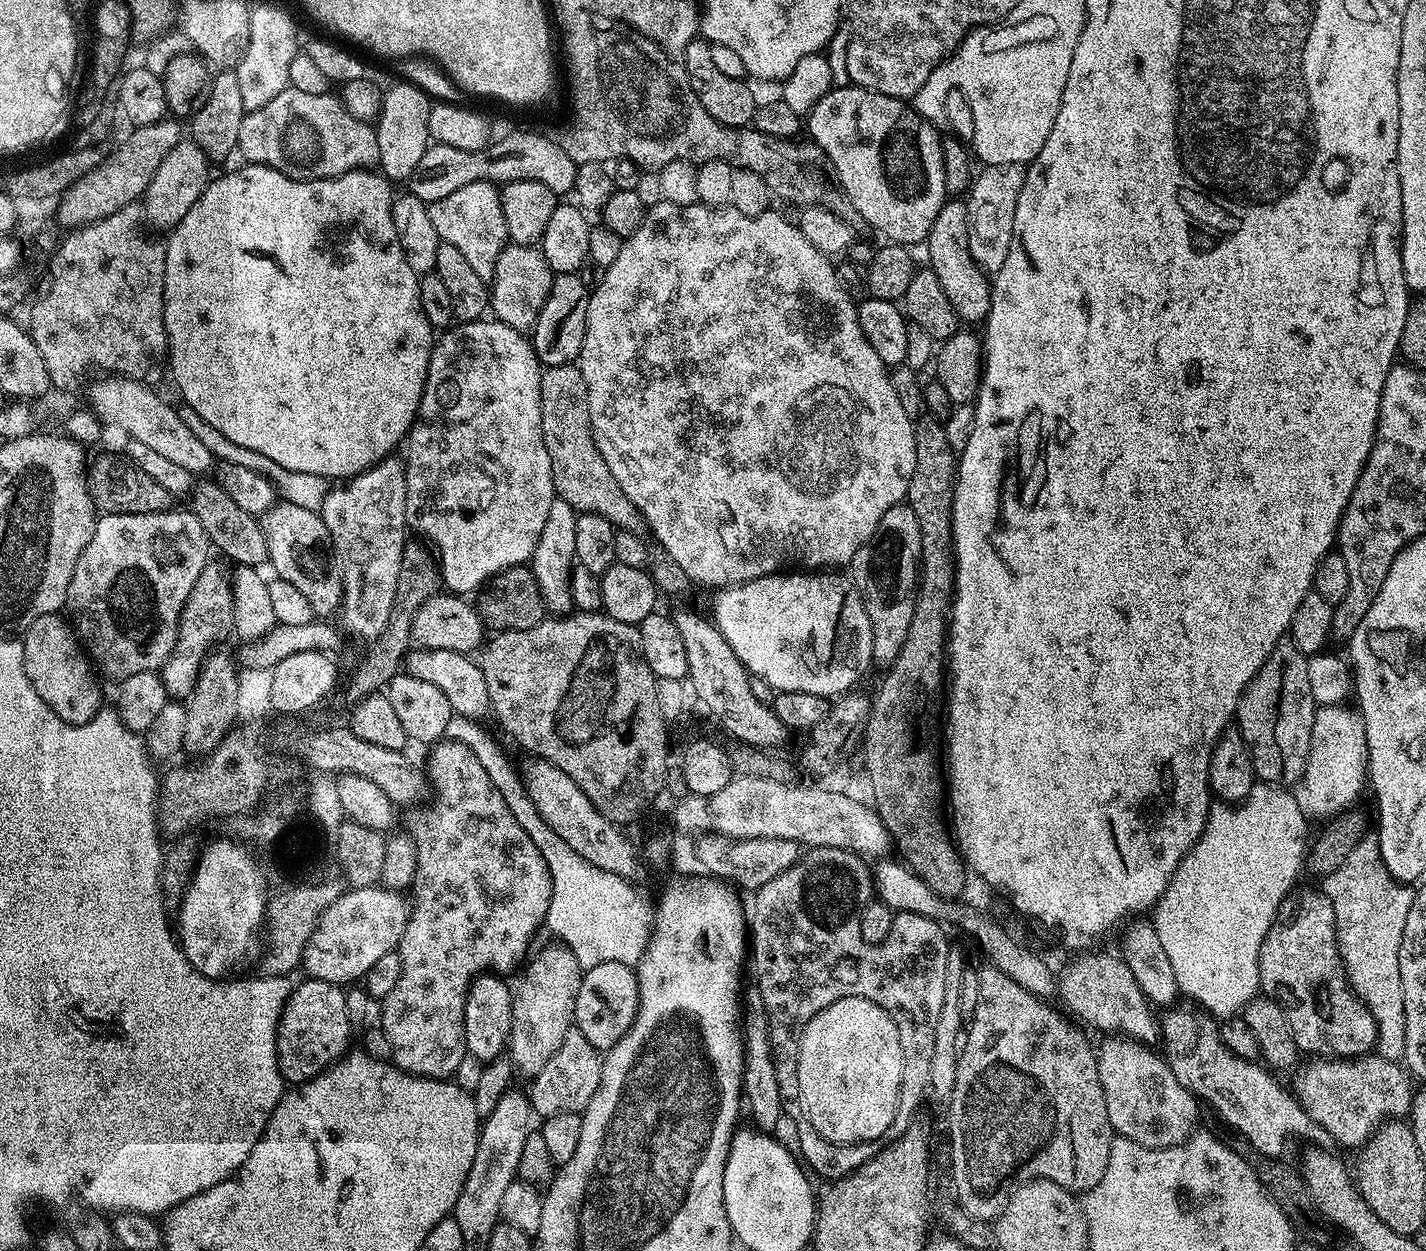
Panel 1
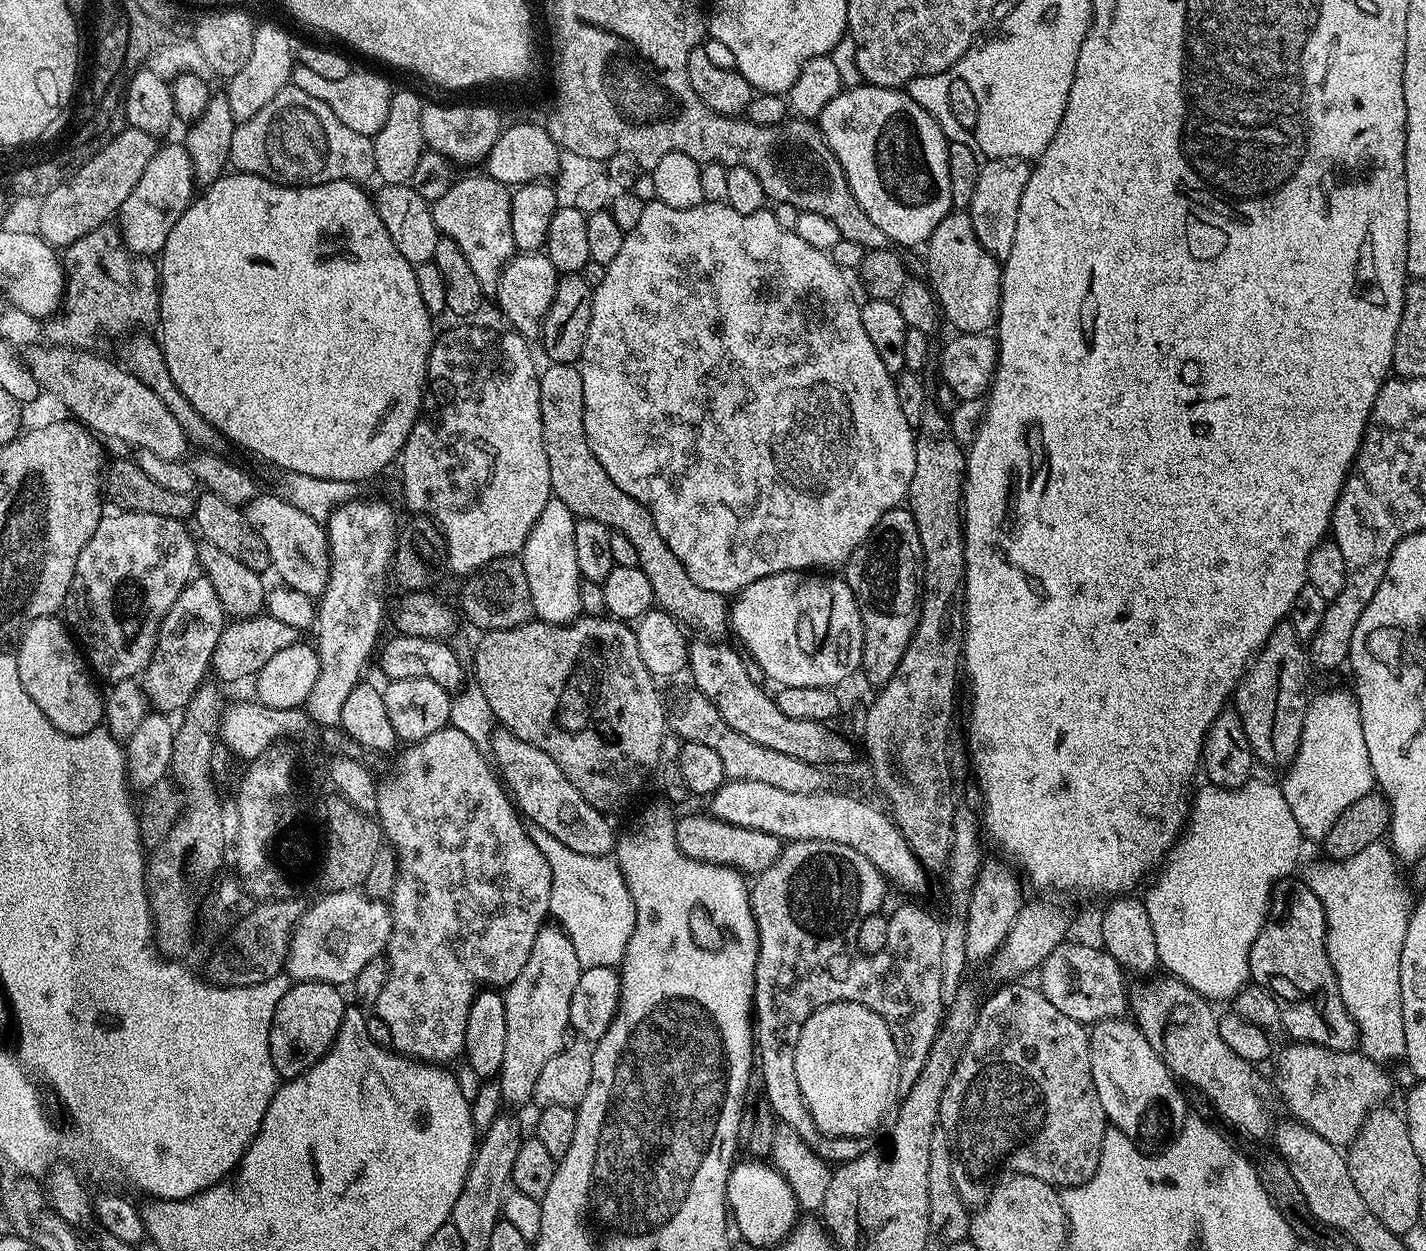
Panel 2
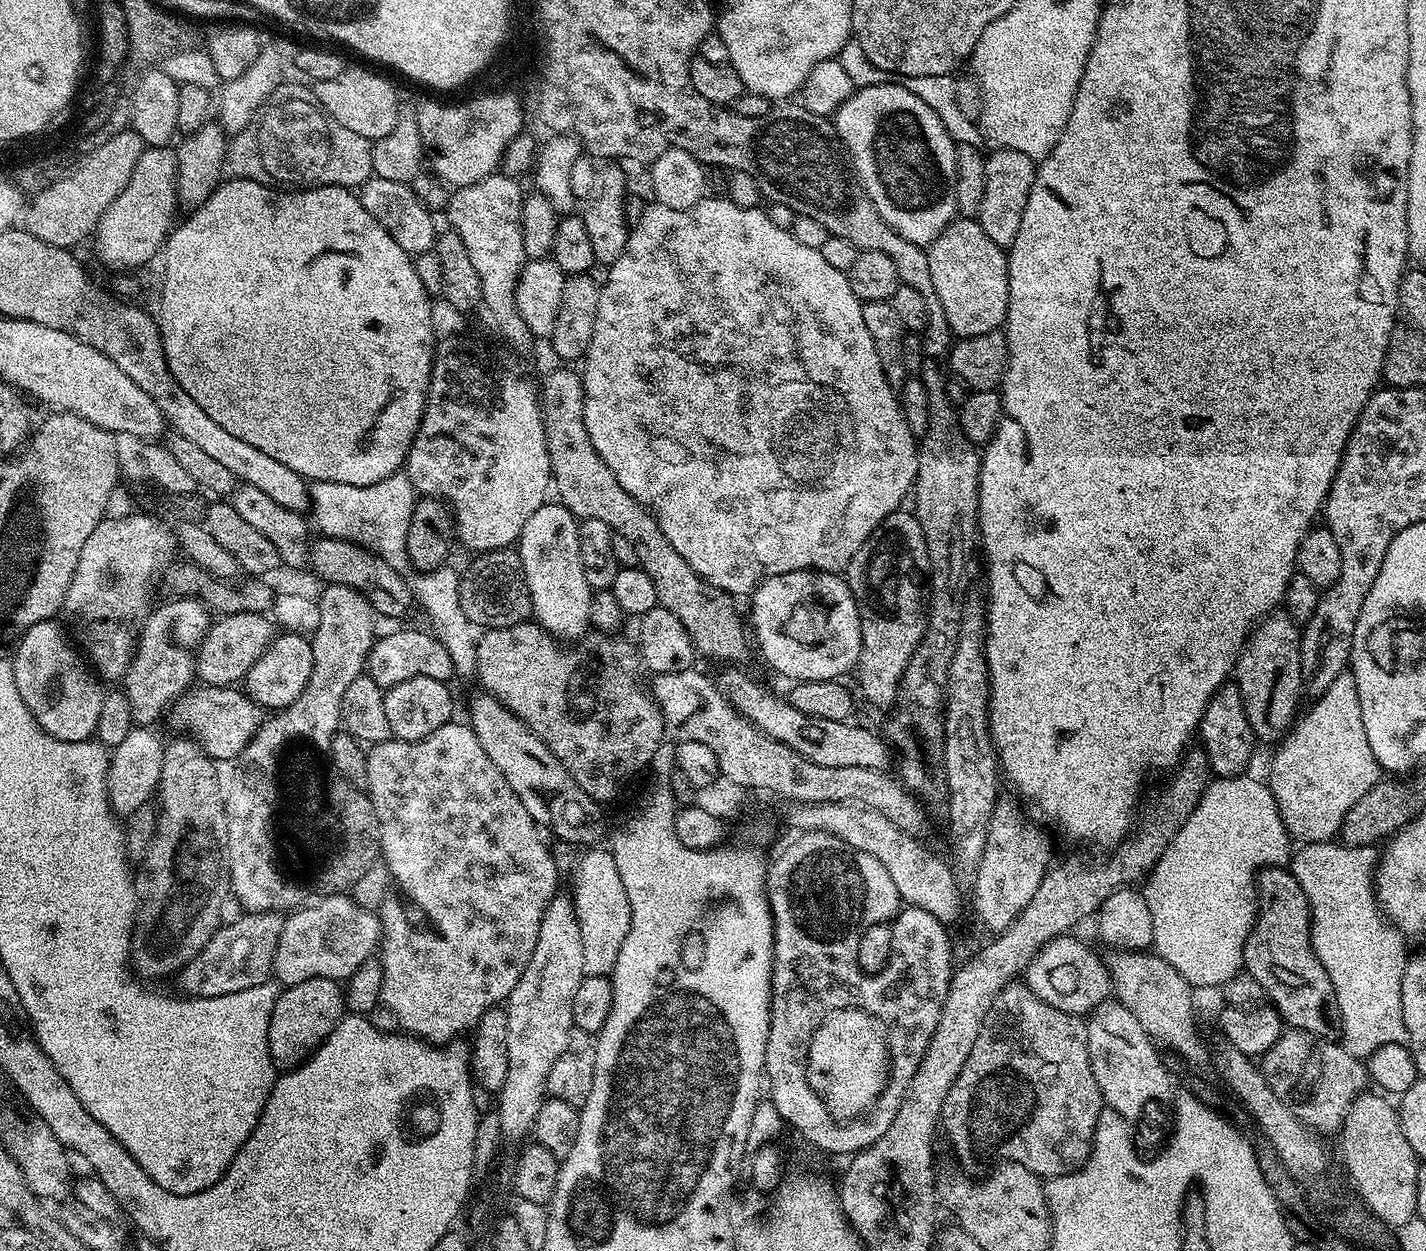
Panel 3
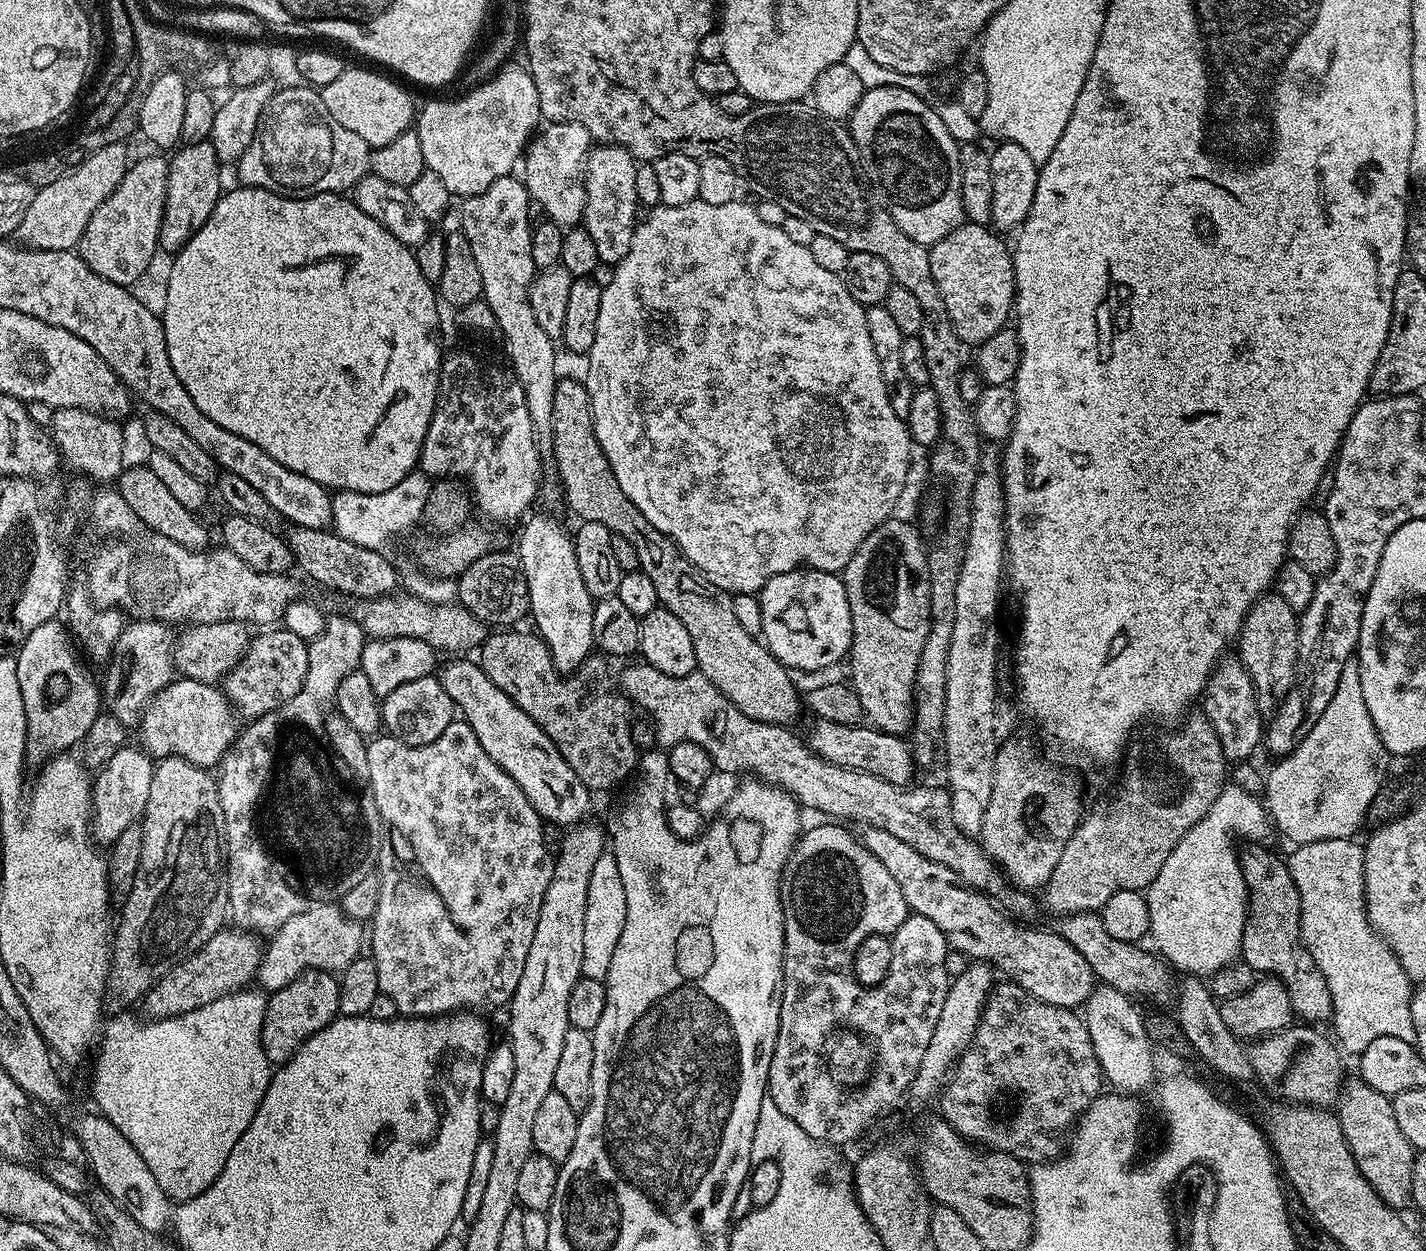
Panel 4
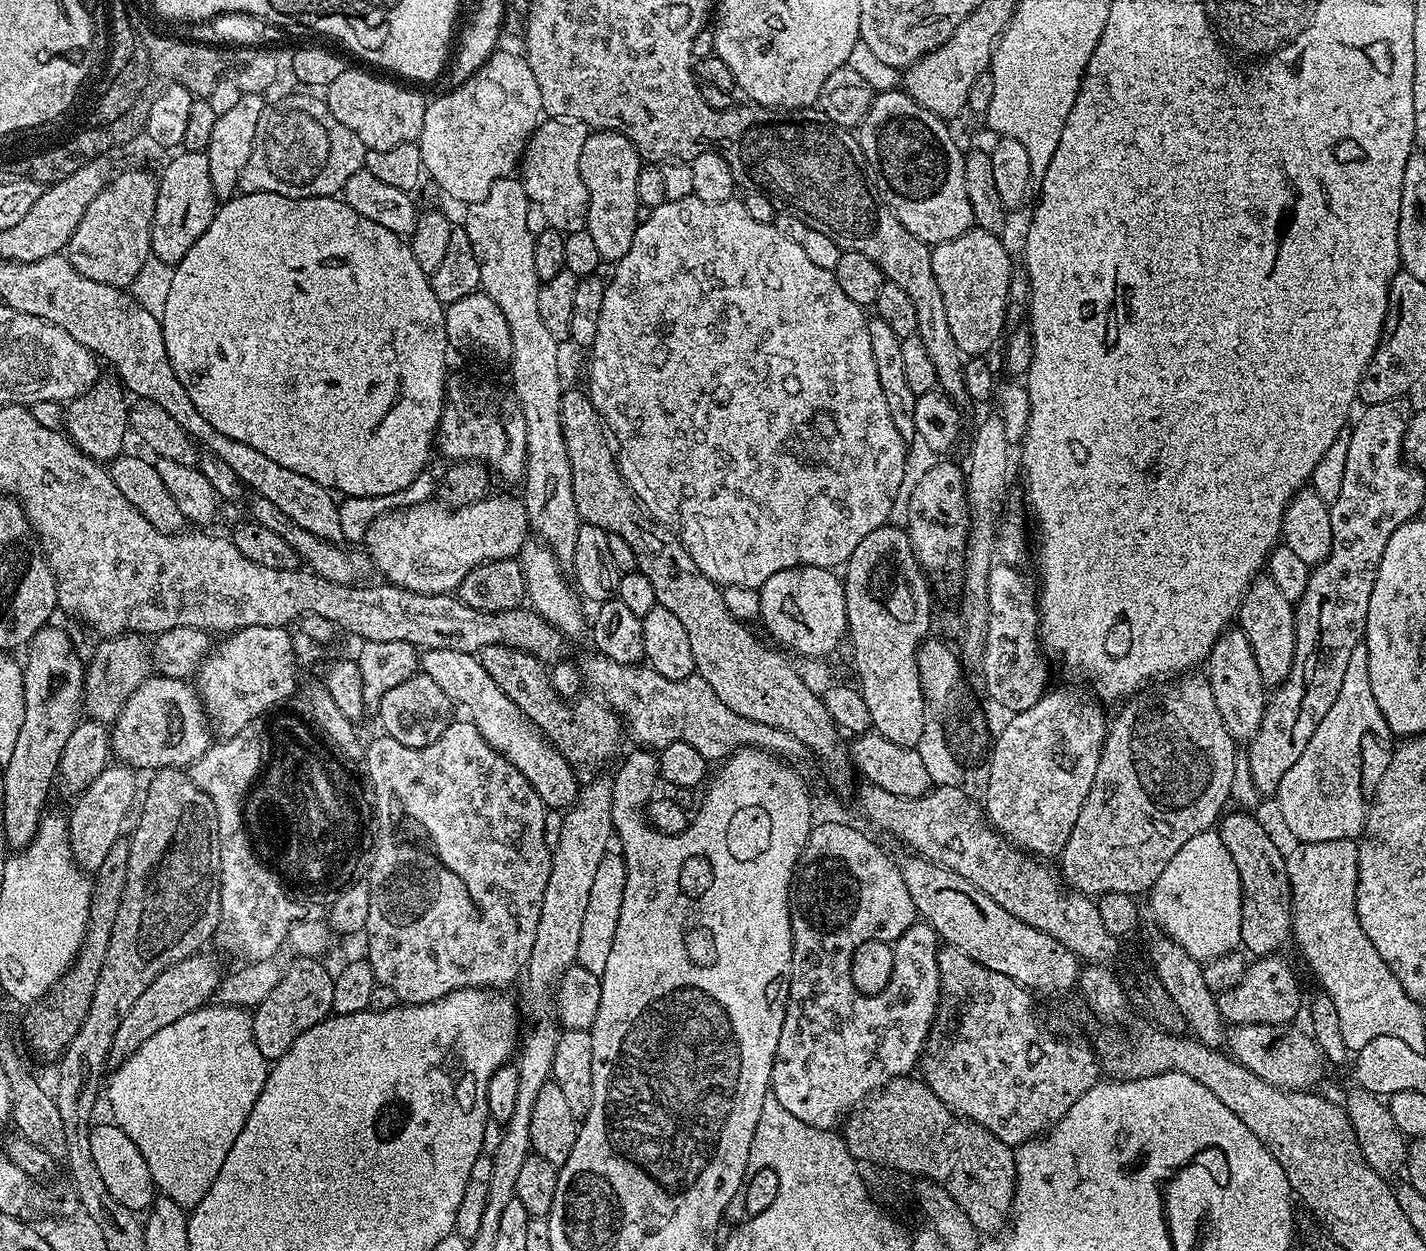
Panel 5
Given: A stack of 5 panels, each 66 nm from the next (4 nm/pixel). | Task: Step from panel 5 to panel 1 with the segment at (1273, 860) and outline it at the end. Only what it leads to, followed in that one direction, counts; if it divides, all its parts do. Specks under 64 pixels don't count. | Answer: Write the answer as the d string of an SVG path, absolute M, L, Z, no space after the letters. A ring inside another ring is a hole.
M1319 891L1312 892L1309 896L1296 896L1285 899L1280 906L1280 911L1276 914L1276 921L1270 926L1266 938L1260 947L1258 954L1258 974L1260 975L1260 992L1267 996L1280 1007L1282 1014L1286 1018L1288 1028L1292 1031L1292 1037L1297 1049L1301 1053L1309 1052L1312 1058L1360 1058L1365 1054L1371 1053L1376 1047L1376 1024L1369 1015L1367 1008L1356 999L1355 992L1352 991L1348 976L1340 963L1340 952L1336 948L1336 919L1333 916L1333 907L1330 906L1328 899Z

